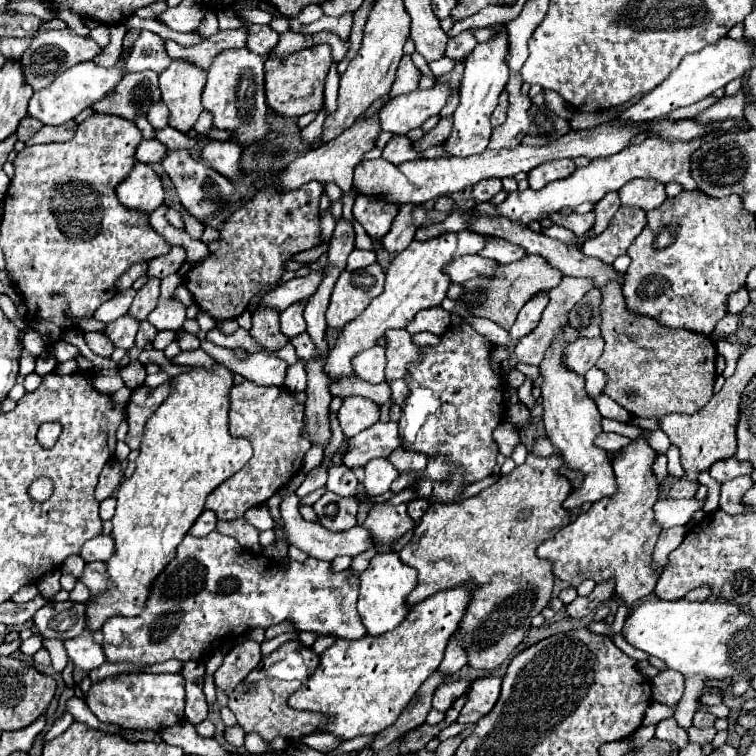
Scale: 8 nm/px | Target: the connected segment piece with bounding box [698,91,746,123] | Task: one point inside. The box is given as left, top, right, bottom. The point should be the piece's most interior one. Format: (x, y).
(728, 107)

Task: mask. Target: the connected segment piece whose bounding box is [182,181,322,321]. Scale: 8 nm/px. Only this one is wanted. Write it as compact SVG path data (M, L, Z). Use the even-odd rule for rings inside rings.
M310 181L298 191L288 193L266 189L236 209L220 227L220 237L208 243L208 257L190 269L186 279L182 277L196 305L214 321L236 319L248 309L250 299L260 295L266 285L278 285L286 263L296 253L322 243L318 225L320 195L322 183Z

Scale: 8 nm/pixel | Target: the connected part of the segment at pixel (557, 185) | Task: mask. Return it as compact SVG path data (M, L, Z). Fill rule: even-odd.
M720 133L714 135L706 135L702 139L696 139L694 143L666 143L662 139L658 139L656 135L650 135L644 143L640 145L628 145L626 149L622 149L616 155L610 157L602 157L602 159L592 159L586 167L576 169L576 173L572 173L566 179L560 181L552 181L546 187L542 187L540 191L532 191L526 189L522 193L514 191L508 195L508 199L504 203L498 205L498 211L512 219L518 221L522 225L528 225L530 221L540 221L544 219L550 211L560 211L564 207L578 207L580 203L592 201L598 203L606 193L610 191L618 191L624 183L636 179L636 177L644 177L644 179L656 179L662 183L670 183L676 181L680 183L684 189L692 189L698 191L694 179L690 177L690 155L700 147L702 141L710 141L712 137L718 137Z

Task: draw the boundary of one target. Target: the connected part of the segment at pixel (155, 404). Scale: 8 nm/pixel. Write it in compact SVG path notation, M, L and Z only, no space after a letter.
M166 381L158 385L156 389L150 389L146 385L138 387L132 391L130 401L126 403L126 421L128 421L128 435L126 435L126 445L130 449L140 447L144 423L152 417L152 413L166 401L166 397L172 391L172 383Z

